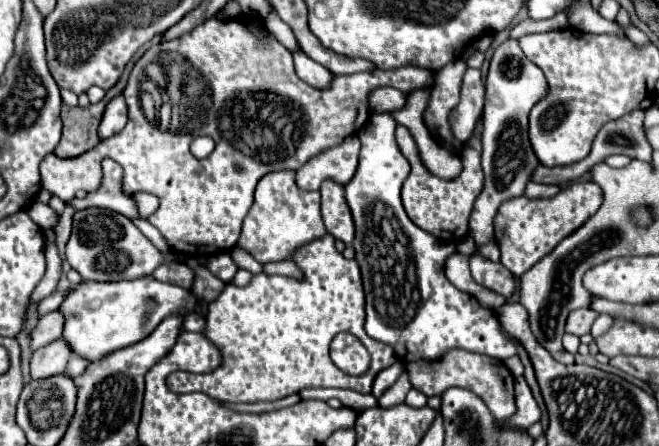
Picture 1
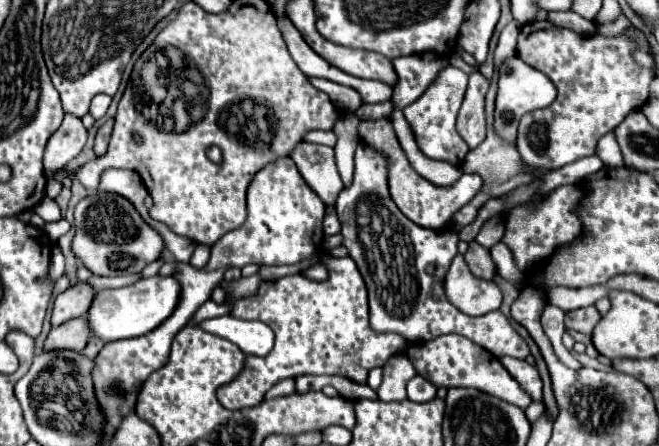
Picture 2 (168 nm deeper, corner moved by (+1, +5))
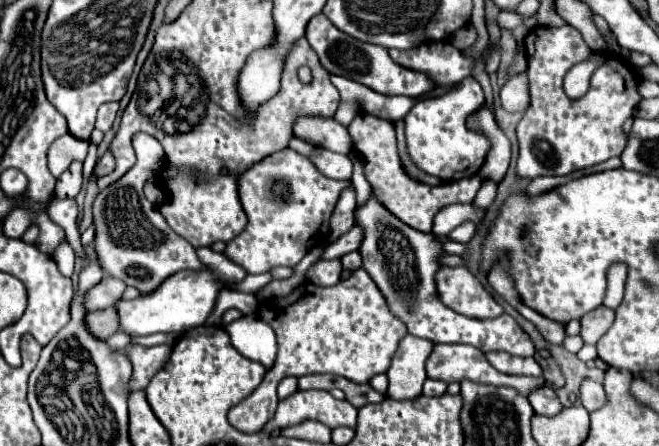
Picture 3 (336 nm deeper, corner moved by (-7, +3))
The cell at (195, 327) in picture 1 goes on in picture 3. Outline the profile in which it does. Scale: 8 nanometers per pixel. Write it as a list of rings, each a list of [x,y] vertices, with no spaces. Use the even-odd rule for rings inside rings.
[[[243,315],[235,319],[233,323],[225,325],[223,329],[227,331],[233,347],[241,355],[249,357],[251,361],[261,363],[267,369],[273,365],[277,357],[275,331],[267,323],[263,323],[259,317]]]

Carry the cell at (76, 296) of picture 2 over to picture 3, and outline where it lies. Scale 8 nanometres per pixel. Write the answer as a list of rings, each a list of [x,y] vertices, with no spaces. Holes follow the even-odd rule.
[[[105,275],[105,277],[101,279],[101,283],[97,283],[95,287],[91,287],[91,289],[85,293],[83,305],[85,305],[85,309],[89,309],[89,311],[99,311],[99,309],[113,307],[113,305],[121,299],[125,287],[127,287],[127,285],[125,285],[123,281]]]

